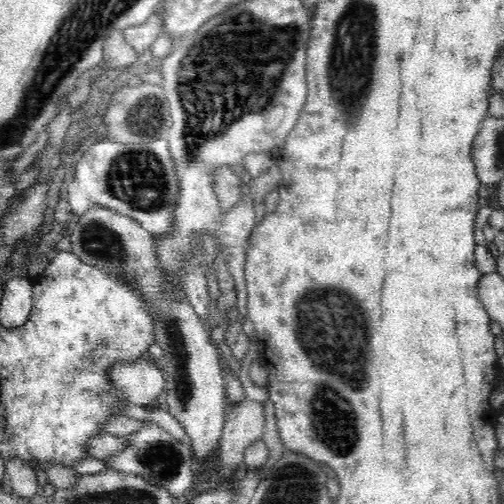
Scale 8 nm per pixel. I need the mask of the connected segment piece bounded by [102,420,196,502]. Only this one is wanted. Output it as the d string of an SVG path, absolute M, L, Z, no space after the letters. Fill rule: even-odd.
M145 420L143 422L146 423L146 427L126 436L128 437L128 448L126 450L122 450L116 456L102 459L102 461L105 461L108 470L116 470L123 474L136 474L142 479L150 481L152 485L165 486L170 491L170 495L172 495L172 499L175 502L177 498L186 495L186 492L192 486L192 482L194 482L195 471L192 470L192 464L196 461L189 441L182 440L180 442L174 439L154 421Z

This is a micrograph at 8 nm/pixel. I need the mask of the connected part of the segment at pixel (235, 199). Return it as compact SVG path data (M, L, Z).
M220 166L212 172L212 187L220 201L222 211L232 210L242 200L241 177L237 170L230 166Z

